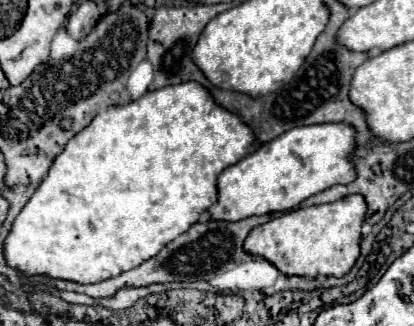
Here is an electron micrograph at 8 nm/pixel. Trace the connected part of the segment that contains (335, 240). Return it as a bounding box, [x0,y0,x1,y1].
[244,194,368,276]

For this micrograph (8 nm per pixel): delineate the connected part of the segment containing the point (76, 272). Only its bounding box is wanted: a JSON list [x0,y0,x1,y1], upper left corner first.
[4,80,256,284]

